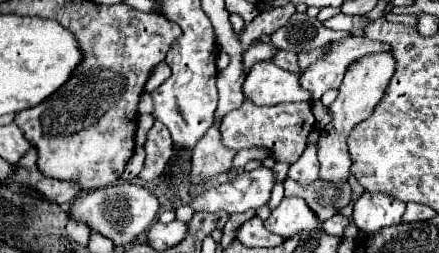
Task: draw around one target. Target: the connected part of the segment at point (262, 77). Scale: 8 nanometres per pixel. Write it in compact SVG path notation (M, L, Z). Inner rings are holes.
M272 61L256 63L242 89L256 105L278 105L278 103L298 103L310 101L310 93L298 85L300 73L292 73L276 67Z

